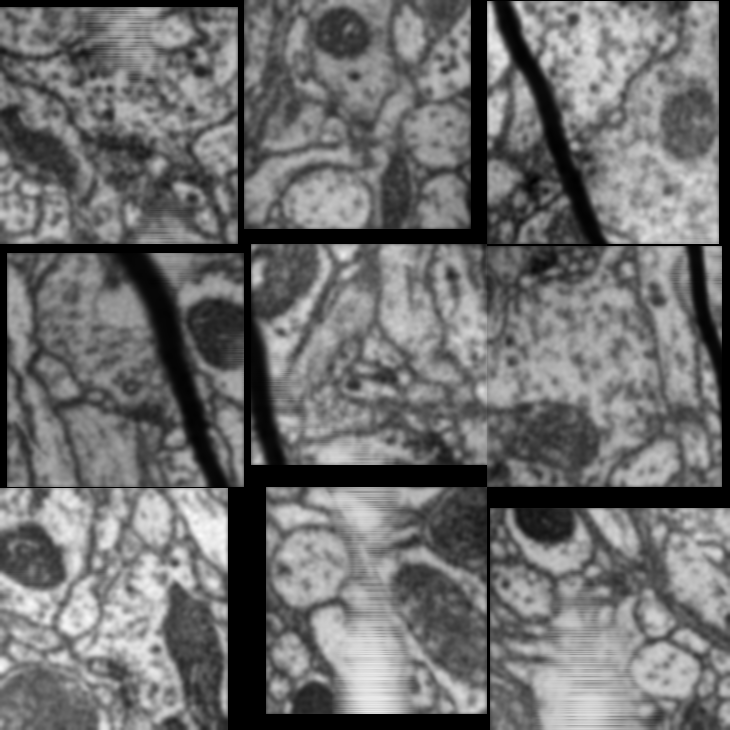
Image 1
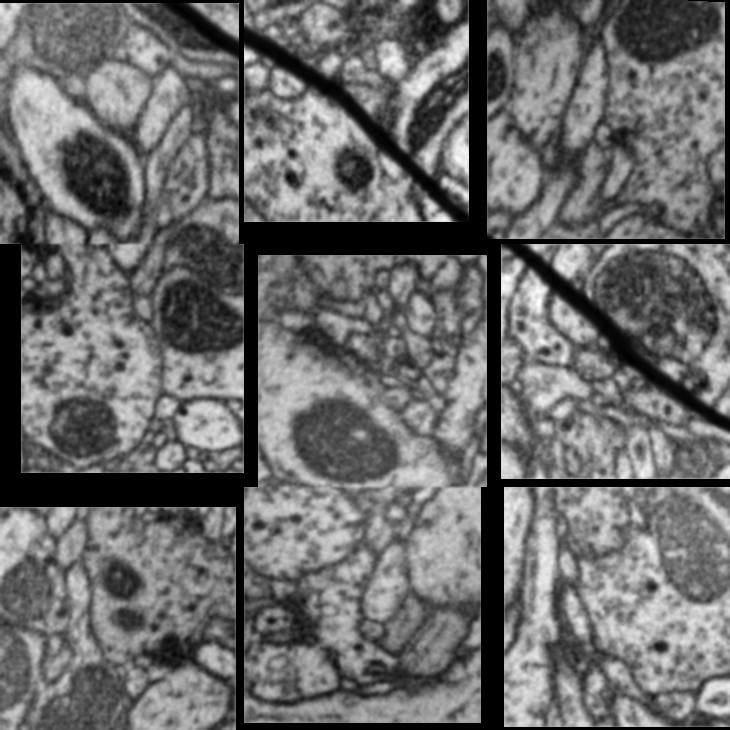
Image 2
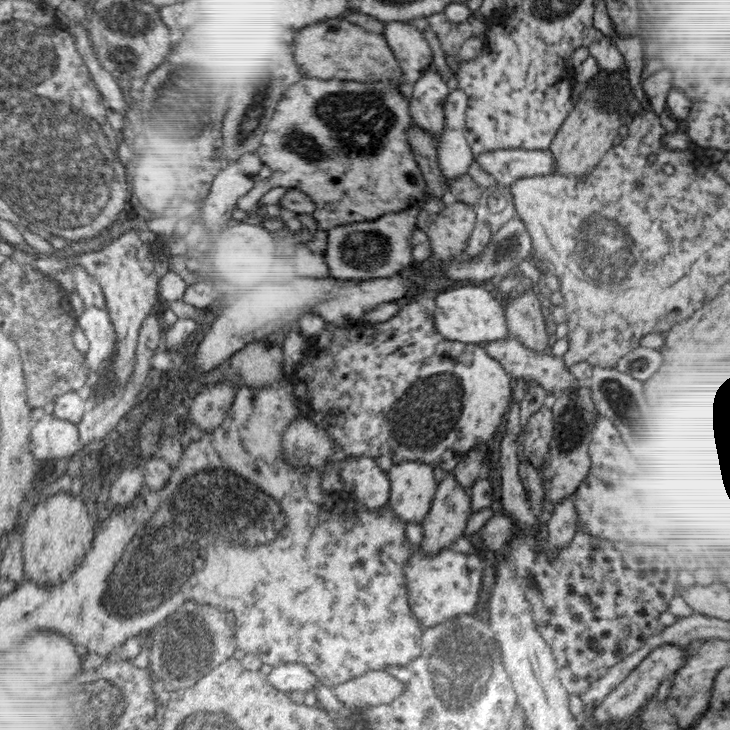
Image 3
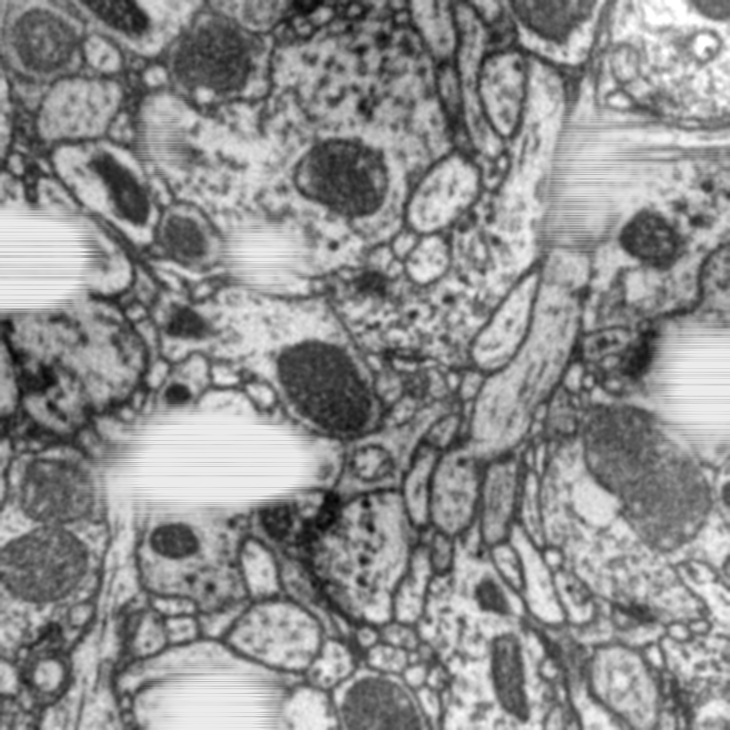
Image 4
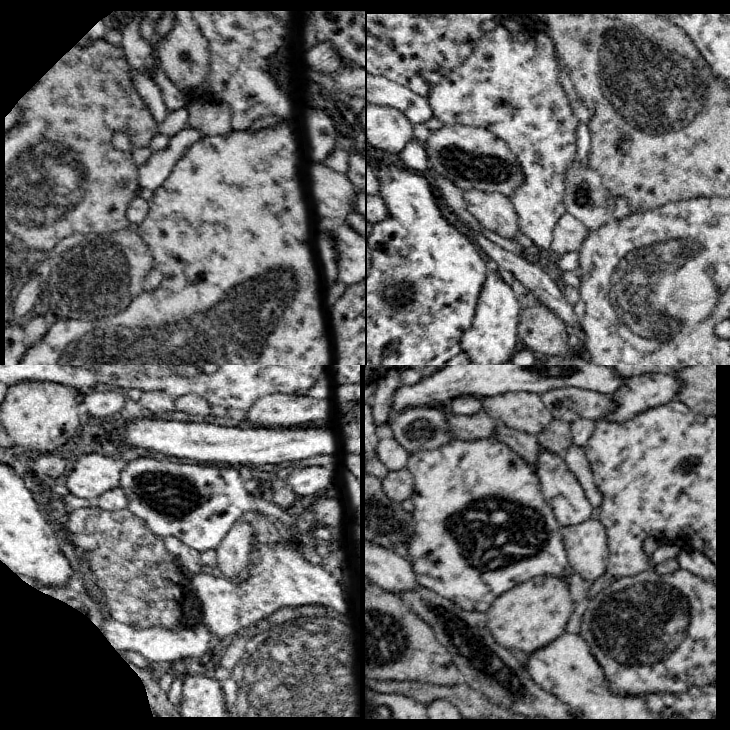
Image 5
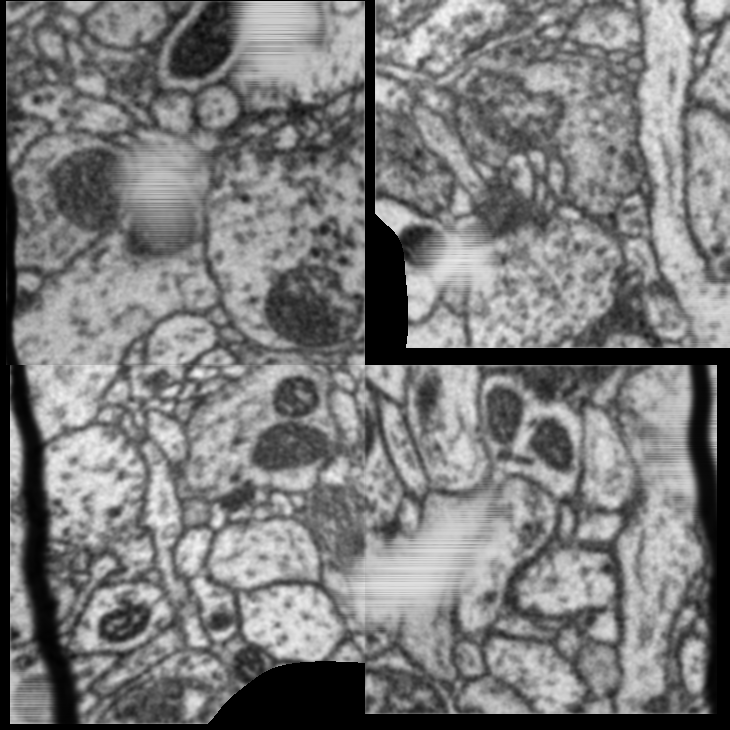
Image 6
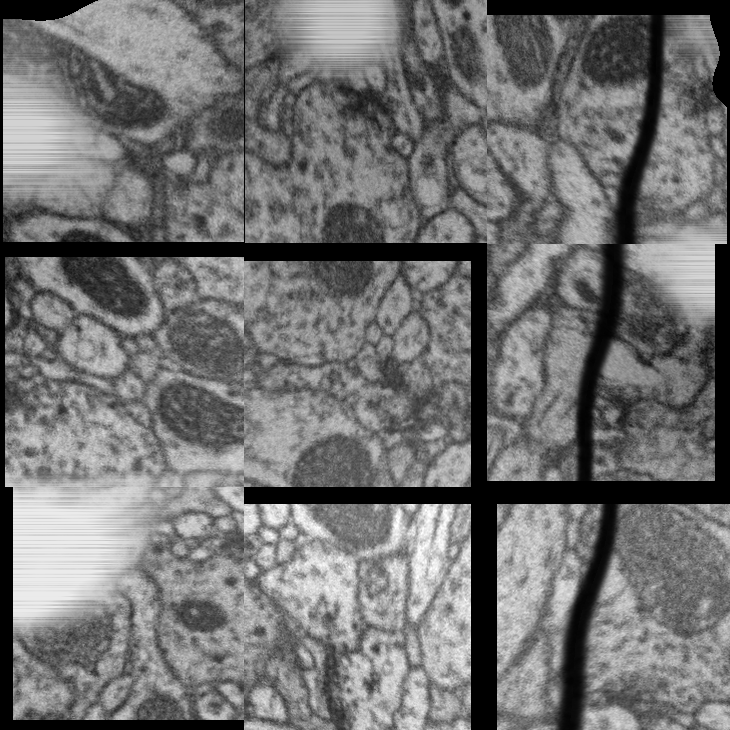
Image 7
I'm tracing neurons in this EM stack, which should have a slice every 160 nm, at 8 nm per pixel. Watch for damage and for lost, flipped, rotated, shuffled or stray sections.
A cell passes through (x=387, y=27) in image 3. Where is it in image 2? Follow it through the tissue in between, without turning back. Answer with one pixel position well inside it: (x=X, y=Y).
(x=386, y=587)

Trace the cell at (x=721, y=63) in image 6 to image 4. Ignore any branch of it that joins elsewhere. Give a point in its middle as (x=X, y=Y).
(x=293, y=343)

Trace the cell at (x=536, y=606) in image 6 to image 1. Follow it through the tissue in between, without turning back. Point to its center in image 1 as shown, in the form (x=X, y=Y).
(x=648, y=471)

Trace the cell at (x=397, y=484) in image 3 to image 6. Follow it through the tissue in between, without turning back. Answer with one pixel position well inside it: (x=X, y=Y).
(x=697, y=655)

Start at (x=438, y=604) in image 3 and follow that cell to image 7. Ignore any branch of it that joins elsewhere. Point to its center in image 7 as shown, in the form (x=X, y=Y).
(x=482, y=174)

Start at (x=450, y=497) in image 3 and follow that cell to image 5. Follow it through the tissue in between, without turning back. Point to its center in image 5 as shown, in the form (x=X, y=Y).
(x=324, y=192)

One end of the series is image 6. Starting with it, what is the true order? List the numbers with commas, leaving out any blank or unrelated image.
6, 2, 7, 4, 1, 5, 3

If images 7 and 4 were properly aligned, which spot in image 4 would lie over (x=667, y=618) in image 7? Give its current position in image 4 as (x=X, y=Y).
(x=645, y=544)

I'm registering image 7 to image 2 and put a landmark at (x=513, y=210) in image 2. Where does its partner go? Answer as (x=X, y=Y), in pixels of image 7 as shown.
(x=536, y=232)

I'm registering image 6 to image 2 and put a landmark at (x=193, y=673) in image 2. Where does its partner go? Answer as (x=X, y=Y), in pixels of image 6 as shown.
(x=221, y=532)

